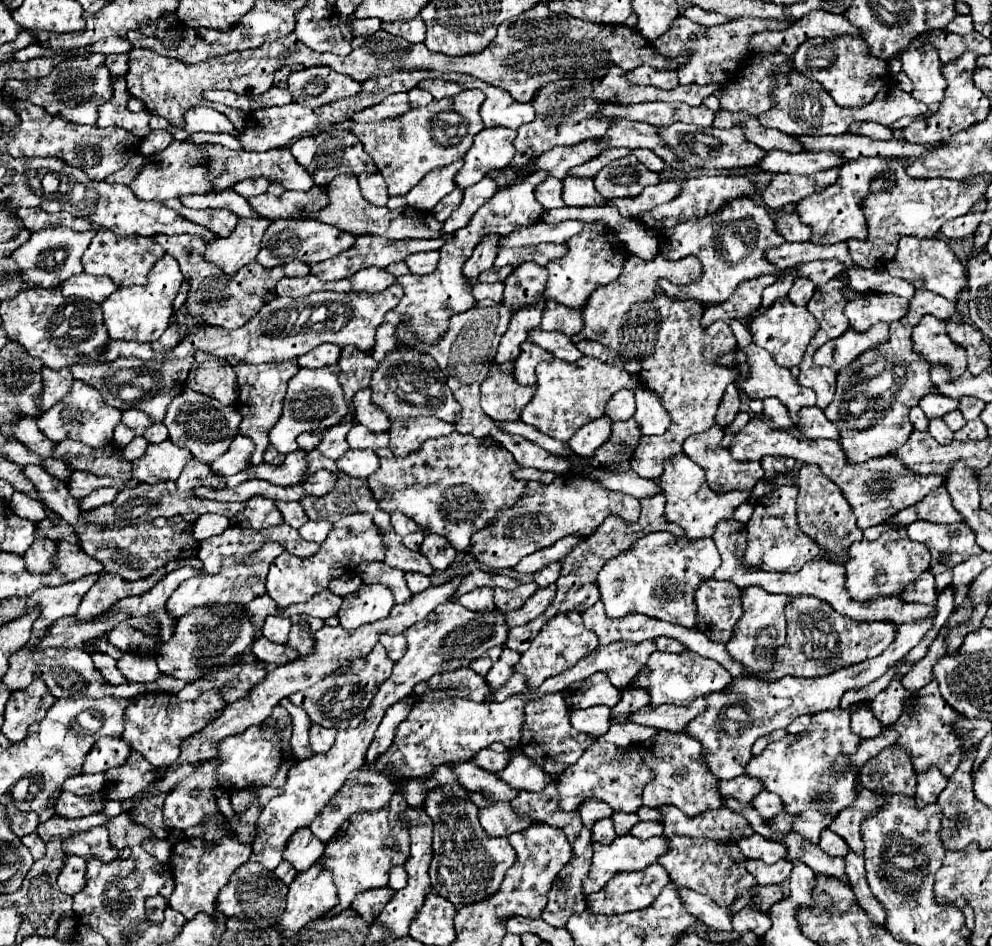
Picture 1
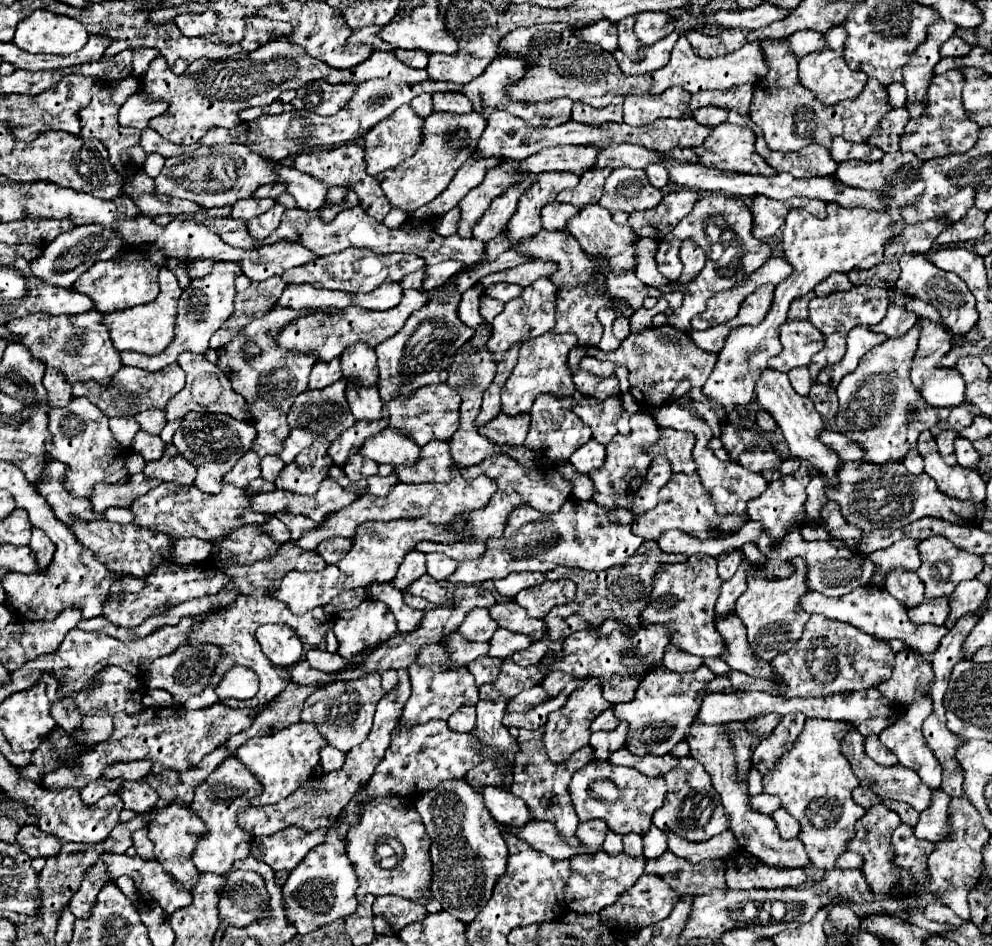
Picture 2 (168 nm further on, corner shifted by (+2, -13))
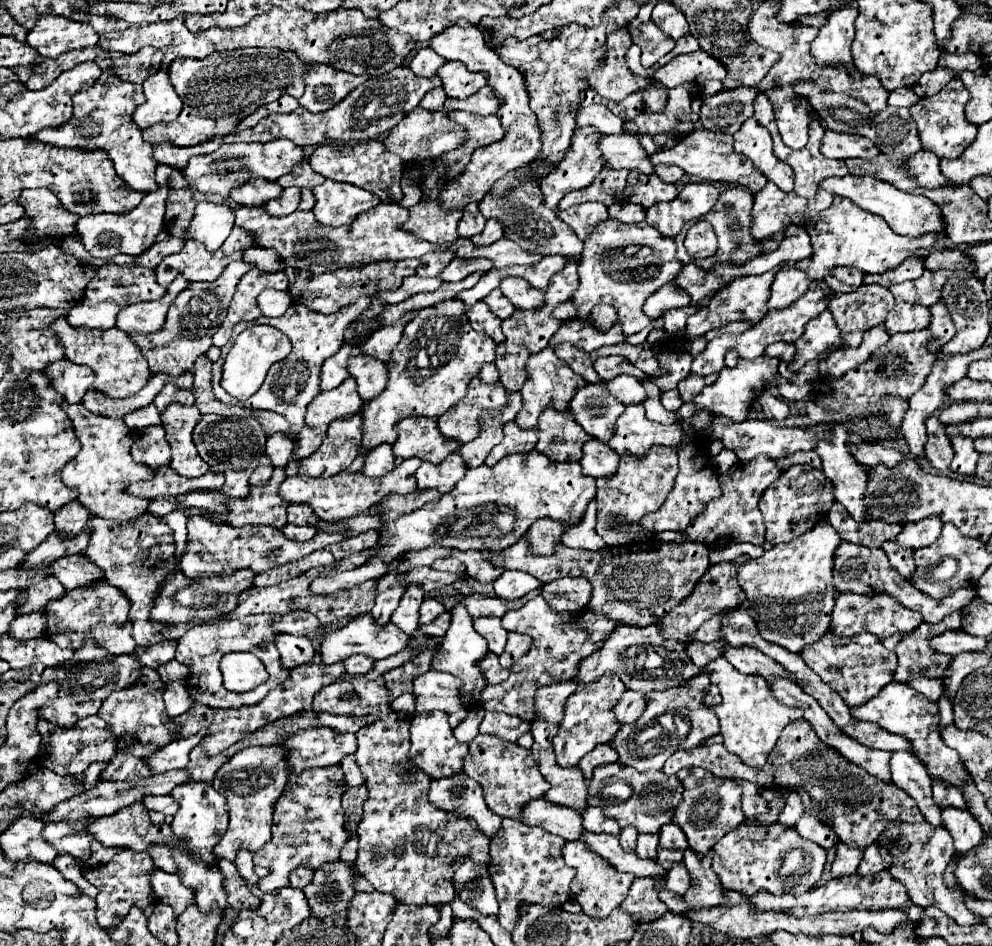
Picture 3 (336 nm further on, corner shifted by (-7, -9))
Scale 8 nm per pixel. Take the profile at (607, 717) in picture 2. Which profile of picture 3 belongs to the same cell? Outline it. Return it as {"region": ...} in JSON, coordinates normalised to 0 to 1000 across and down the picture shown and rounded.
{"region":[[[630,730],[630,735],[618,747],[618,754],[624,766],[640,764],[648,752],[650,752],[650,737],[648,733],[642,733],[642,730]]]}

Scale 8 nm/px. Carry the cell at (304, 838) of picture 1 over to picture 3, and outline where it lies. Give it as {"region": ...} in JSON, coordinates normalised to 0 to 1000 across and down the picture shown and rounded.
{"region":[[[320,811],[307,813],[293,836],[277,849],[275,859],[275,885],[267,895],[257,902],[257,914],[267,916],[273,923],[261,929],[261,940],[275,942],[289,936],[289,925],[293,919],[305,914],[320,919],[330,910],[342,908],[342,900],[350,889],[348,864],[344,855],[344,840],[350,836],[350,828],[344,811]]]}

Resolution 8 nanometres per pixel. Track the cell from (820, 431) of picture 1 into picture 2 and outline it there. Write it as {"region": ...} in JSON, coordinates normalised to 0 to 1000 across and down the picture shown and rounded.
{"region":[[[831,456],[829,460],[831,468],[835,468],[835,473],[839,473],[847,485],[853,489],[853,487],[865,487],[865,485],[871,485],[871,473],[863,466],[857,466],[855,462],[851,462],[849,458],[845,456]]]}

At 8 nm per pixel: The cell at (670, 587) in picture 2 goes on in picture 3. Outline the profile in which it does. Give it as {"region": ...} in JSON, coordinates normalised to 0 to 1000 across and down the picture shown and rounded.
{"region":[[[731,680],[729,688],[731,688],[729,695],[747,711],[759,711],[759,714],[769,714],[769,716],[789,714],[801,720],[801,716],[795,714],[785,701],[781,701],[779,697],[775,697],[761,684],[735,684],[735,680]]]}

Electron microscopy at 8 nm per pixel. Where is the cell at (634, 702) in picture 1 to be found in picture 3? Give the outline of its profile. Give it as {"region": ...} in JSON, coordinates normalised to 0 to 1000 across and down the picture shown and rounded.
{"region":[[[606,785],[602,788],[598,794],[594,794],[586,804],[584,804],[584,811],[590,819],[590,823],[594,826],[596,823],[596,817],[602,809],[612,809],[612,807],[622,807],[622,794],[620,790],[614,785]]]}

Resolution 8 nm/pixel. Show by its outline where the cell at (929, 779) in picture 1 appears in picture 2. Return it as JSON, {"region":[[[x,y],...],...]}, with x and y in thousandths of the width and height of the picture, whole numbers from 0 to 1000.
{"region":[[[944,836],[944,845],[940,845],[940,853],[927,859],[927,868],[921,874],[921,883],[925,887],[935,887],[940,891],[952,889],[960,885],[960,874],[956,870],[956,840],[952,836]]]}

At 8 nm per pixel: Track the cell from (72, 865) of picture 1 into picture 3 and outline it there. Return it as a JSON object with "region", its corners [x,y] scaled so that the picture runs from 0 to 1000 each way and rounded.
{"region":[[[124,897],[124,900],[116,902],[116,906],[110,912],[100,914],[86,925],[86,929],[100,940],[100,946],[96,950],[98,952],[98,976],[104,982],[118,978],[124,971],[124,967],[130,963],[132,957],[146,961],[154,952],[154,942],[150,936],[150,923],[154,919],[156,919],[156,914],[148,902]]]}

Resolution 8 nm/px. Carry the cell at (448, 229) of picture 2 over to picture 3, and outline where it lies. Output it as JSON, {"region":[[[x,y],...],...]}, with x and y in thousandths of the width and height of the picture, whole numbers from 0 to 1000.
{"region":[[[473,215],[473,219],[469,219],[469,223],[467,223],[467,229],[461,240],[463,251],[477,251],[477,248],[485,246],[487,240],[489,240],[489,229],[485,227],[481,215]]]}

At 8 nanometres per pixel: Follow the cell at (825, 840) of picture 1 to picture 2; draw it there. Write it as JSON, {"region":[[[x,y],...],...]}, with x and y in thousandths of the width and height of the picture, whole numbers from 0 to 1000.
{"region":[[[853,900],[843,910],[843,916],[847,916],[847,919],[869,919],[869,914],[871,914],[871,906],[867,902],[859,902],[859,900]]]}

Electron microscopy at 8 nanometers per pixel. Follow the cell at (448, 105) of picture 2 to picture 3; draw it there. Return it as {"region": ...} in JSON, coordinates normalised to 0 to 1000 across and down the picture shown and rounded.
{"region":[[[485,92],[485,96],[481,96],[481,100],[475,100],[473,105],[451,105],[447,113],[449,113],[449,117],[465,115],[465,117],[481,119],[481,122],[499,122],[503,107],[493,92]]]}

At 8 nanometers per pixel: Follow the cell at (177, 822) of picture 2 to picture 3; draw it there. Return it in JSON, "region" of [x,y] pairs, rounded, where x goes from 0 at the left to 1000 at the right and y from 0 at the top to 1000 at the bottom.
{"region":[[[186,828],[182,832],[176,832],[172,840],[180,849],[180,857],[174,864],[172,876],[174,883],[178,885],[178,891],[186,891],[184,897],[178,895],[178,891],[170,893],[170,900],[180,919],[178,925],[182,933],[186,933],[186,938],[193,938],[197,942],[197,952],[205,965],[209,965],[215,957],[227,961],[229,948],[225,942],[225,925],[223,921],[219,921],[219,908],[213,902],[217,891],[221,891],[223,883],[229,876],[231,859],[229,859],[227,842],[215,836],[211,828]]]}

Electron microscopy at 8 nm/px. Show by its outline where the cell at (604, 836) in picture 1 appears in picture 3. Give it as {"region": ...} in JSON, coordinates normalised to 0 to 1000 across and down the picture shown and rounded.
{"region":[[[630,874],[630,876],[626,876],[626,883],[624,883],[624,887],[626,887],[626,895],[630,895],[630,900],[640,900],[640,893],[642,893],[642,876],[638,876],[638,874]]]}

